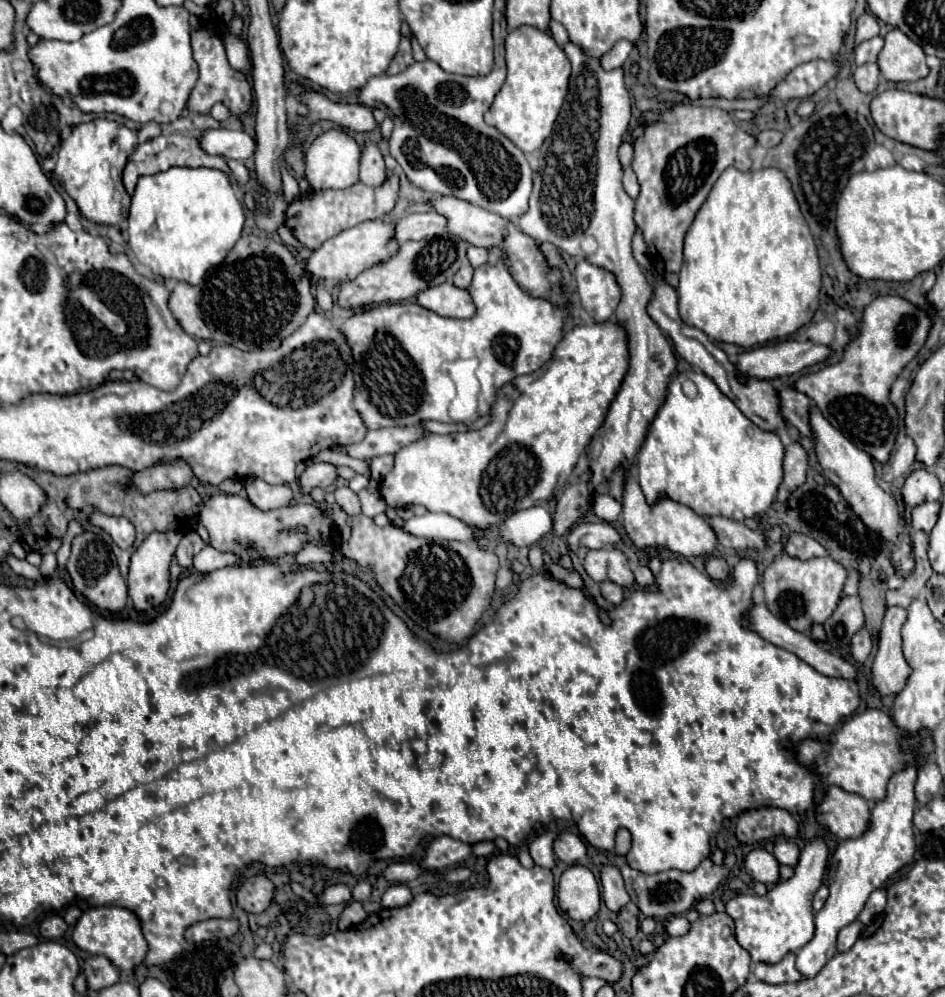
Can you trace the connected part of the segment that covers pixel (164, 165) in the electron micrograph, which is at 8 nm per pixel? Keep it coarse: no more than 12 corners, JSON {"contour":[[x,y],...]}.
{"contour":[[172,133],[138,145],[124,177],[138,177],[170,167],[212,167],[230,175],[224,157],[204,153],[194,137]]}

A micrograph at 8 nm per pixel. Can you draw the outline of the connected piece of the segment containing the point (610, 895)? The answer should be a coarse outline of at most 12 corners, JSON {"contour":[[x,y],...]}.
{"contour":[[602,865],[606,906],[617,913],[630,901],[616,865]]}

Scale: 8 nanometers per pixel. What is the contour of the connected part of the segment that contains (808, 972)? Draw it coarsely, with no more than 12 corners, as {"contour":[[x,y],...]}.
{"contour":[[918,759],[888,781],[868,829],[832,853],[830,895],[796,955],[808,979],[868,895],[912,863]]}

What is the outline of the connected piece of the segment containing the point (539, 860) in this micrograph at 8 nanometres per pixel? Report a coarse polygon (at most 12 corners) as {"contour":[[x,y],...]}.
{"contour":[[548,831],[530,843],[538,867],[554,867],[556,833]]}

